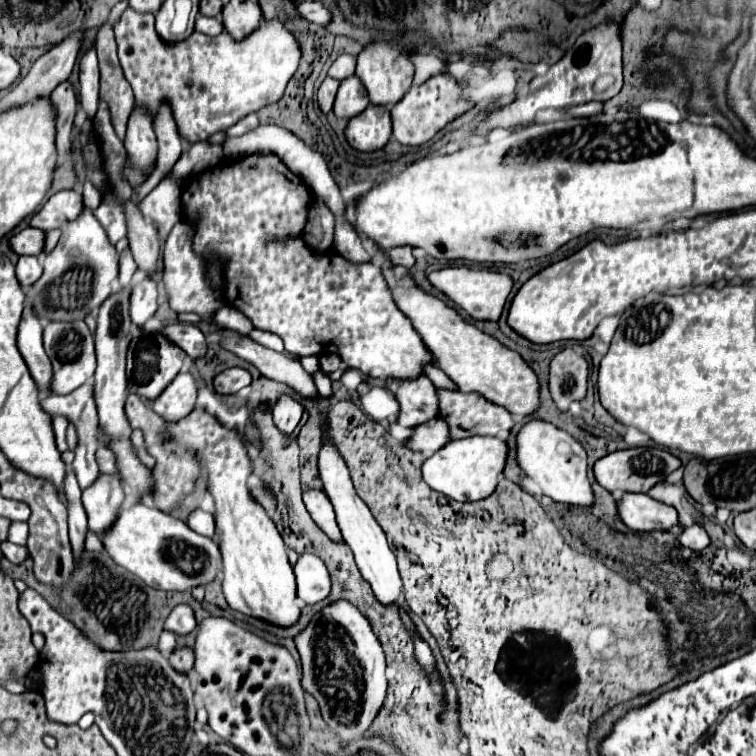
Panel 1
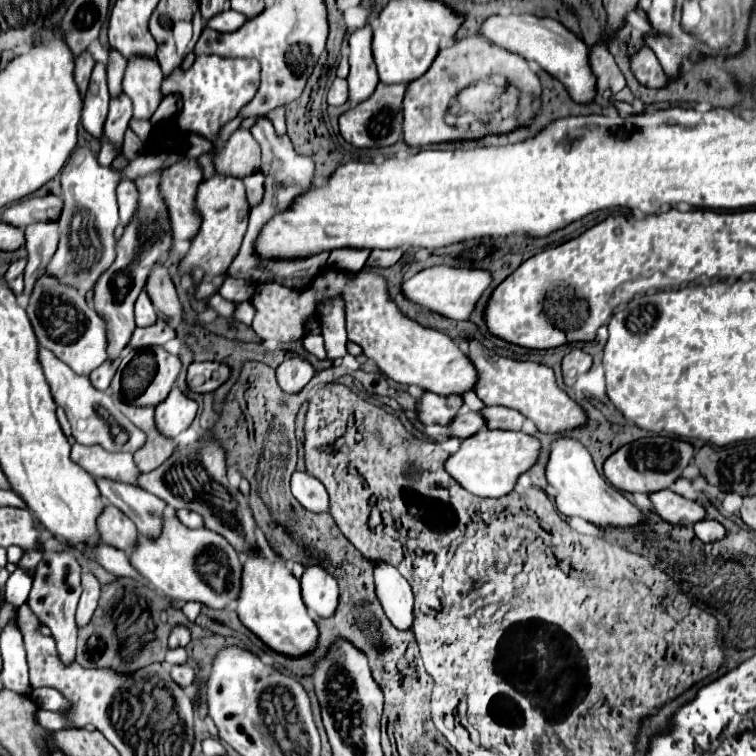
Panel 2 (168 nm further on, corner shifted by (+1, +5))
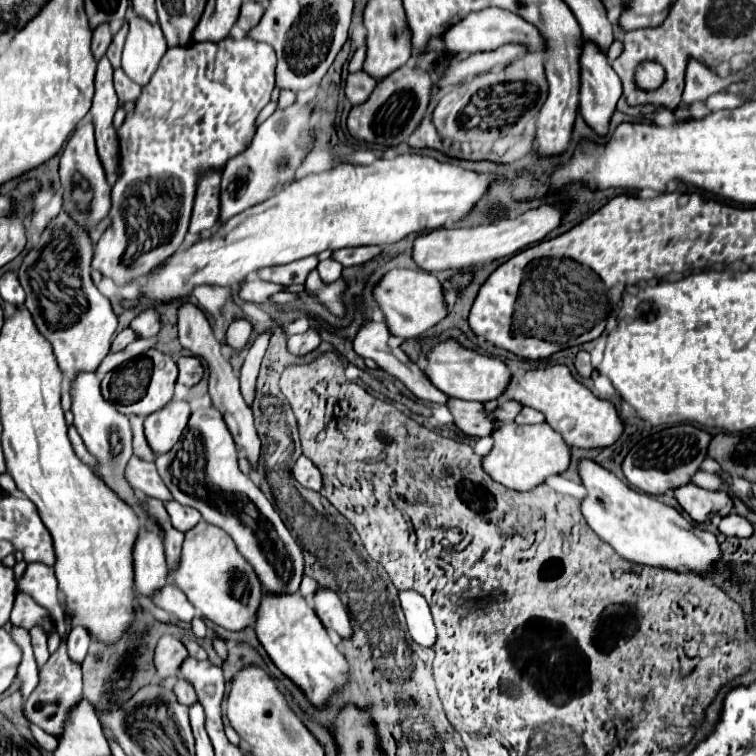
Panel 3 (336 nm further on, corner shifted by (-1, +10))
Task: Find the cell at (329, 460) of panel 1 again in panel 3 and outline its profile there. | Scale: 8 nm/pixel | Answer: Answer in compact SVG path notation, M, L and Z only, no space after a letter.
M400 591L400 605L412 639L422 647L432 647L436 643L436 627L426 599L416 591Z

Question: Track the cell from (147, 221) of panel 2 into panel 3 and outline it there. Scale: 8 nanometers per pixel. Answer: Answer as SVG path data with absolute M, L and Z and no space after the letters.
M226 37L218 43L204 41L204 43L168 47L164 57L160 59L160 65L158 65L156 73L152 75L152 81L142 87L142 93L136 99L134 109L130 113L126 113L124 123L116 129L118 143L120 143L120 177L112 185L112 209L110 209L112 223L96 243L96 251L94 251L94 257L92 257L92 267L94 269L98 269L104 277L114 279L118 285L128 285L130 281L136 281L136 279L144 277L146 273L150 273L156 265L160 265L164 259L168 259L170 255L174 255L178 251L178 247L182 245L182 241L186 237L186 231L188 231L188 221L190 221L190 215L192 215L192 205L194 205L194 195L196 195L196 181L200 179L200 173L208 173L208 169L222 171L224 165L228 163L228 159L232 159L232 157L236 157L236 155L240 155L248 149L248 145L250 145L250 141L256 133L256 117L268 105L272 89L274 89L274 69L276 69L274 49L268 43L252 41L250 37L242 37L242 39Z

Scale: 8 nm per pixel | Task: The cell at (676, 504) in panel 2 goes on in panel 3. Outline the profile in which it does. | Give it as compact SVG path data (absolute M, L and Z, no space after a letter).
M684 485L676 489L676 499L682 509L696 521L712 521L712 517L726 517L734 509L734 501L724 491L706 491L698 485Z

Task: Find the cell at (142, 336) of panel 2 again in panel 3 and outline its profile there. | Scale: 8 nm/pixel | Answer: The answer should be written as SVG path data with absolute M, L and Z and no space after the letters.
M124 329L124 331L120 331L120 333L116 333L116 337L114 337L114 341L112 341L112 347L110 347L110 351L112 353L116 353L116 351L122 351L128 343L132 343L132 341L136 341L136 335L134 335L134 331L132 329Z

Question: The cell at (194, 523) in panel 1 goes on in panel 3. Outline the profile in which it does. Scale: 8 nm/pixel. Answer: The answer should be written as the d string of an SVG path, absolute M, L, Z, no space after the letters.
M168 501L168 503L166 503L166 511L168 511L170 519L172 519L172 525L174 525L178 531L182 531L182 533L186 533L186 531L192 529L194 525L198 525L198 521L202 519L202 515L200 515L196 509L186 507L186 505L180 505L180 503L176 503L176 501Z

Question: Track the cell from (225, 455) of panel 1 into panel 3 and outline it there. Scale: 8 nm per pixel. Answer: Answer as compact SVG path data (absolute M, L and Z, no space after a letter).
M264 593L254 629L272 663L306 695L312 707L322 709L348 683L348 661L332 643L322 621L304 597Z

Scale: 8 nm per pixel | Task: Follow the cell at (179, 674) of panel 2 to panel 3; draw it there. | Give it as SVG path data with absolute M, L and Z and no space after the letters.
M178 679L176 687L174 687L174 693L176 693L176 699L182 703L182 705L194 705L196 703L196 693L192 689L190 683L186 683L184 679Z

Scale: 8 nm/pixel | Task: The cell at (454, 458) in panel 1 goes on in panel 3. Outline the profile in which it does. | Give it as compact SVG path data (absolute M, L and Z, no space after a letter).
M504 423L498 427L494 433L494 447L488 457L484 457L484 469L486 473L516 491L528 491L534 489L536 485L542 485L546 477L560 475L570 467L570 447L566 441L556 433L548 423L540 425L516 425L516 423Z

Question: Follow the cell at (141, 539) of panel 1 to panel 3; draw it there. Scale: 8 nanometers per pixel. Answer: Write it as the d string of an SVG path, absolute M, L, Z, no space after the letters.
M200 521L196 529L190 529L186 533L180 567L174 573L168 573L168 579L186 593L188 601L204 619L210 619L228 631L244 631L256 623L262 585L254 569L238 553L230 535L220 527Z

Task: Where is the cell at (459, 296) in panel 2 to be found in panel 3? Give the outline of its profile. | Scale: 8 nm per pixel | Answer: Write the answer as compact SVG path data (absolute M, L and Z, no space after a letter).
M390 269L376 285L374 285L374 301L380 307L390 335L412 339L434 327L448 315L446 299L442 293L440 281L426 271L410 271L410 269Z

